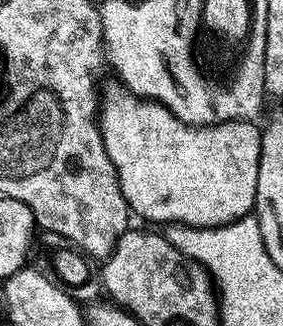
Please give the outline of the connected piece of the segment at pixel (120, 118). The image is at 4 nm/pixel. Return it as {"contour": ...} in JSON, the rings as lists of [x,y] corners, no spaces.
{"contour":[[[121,84],[101,87],[96,119],[103,147],[131,215],[138,217],[139,214],[146,222],[213,228],[237,223],[251,213],[256,194],[258,150],[262,146],[261,133],[256,131],[256,126],[254,130],[253,121],[192,126],[179,121],[165,105],[153,100],[140,100],[139,95],[130,93]]]}

